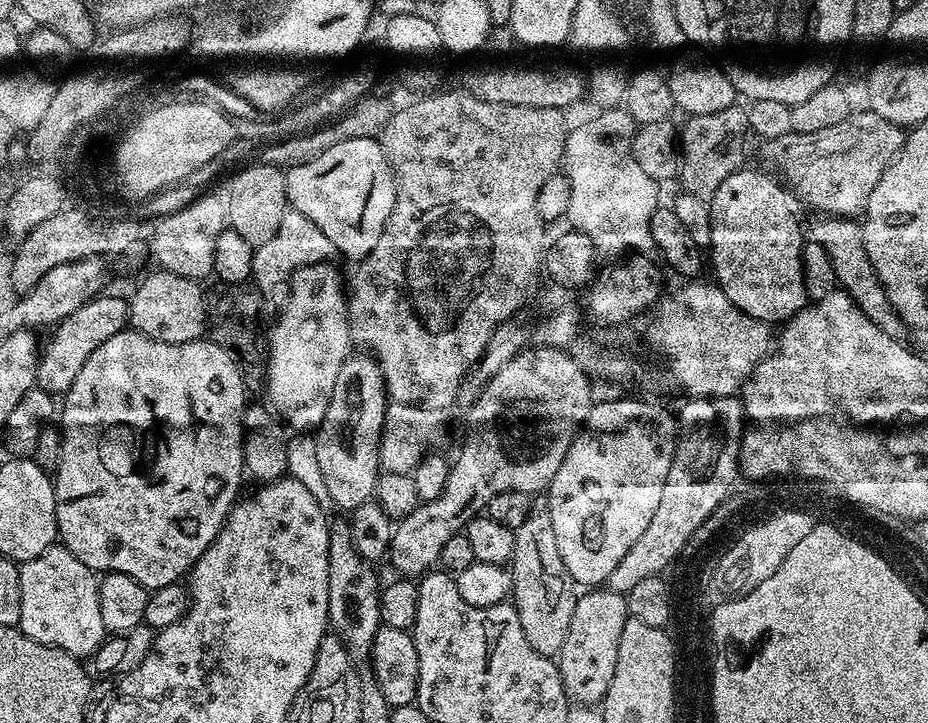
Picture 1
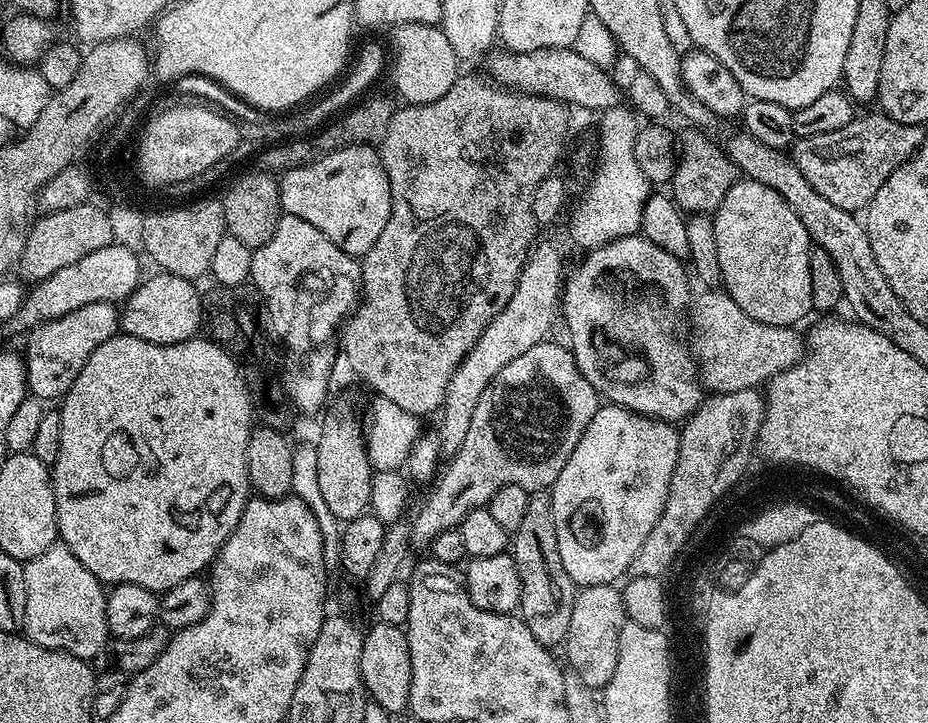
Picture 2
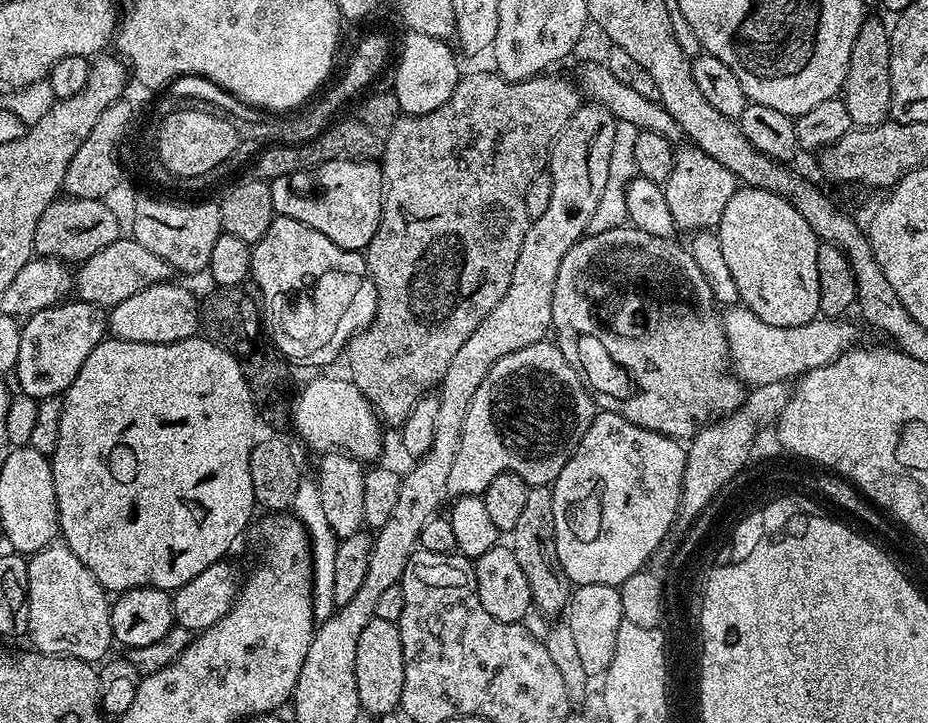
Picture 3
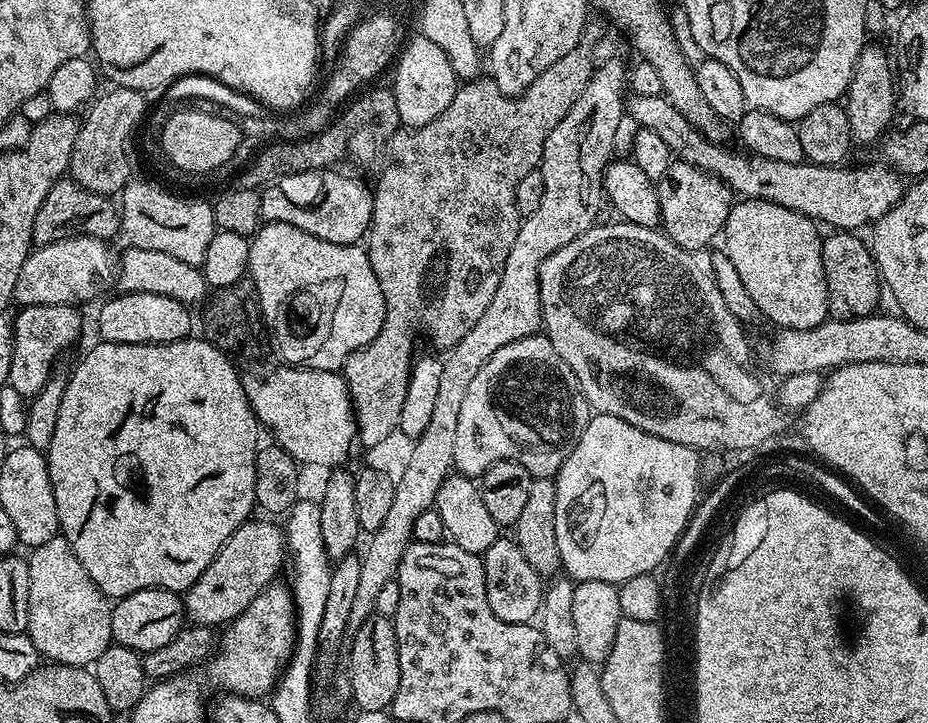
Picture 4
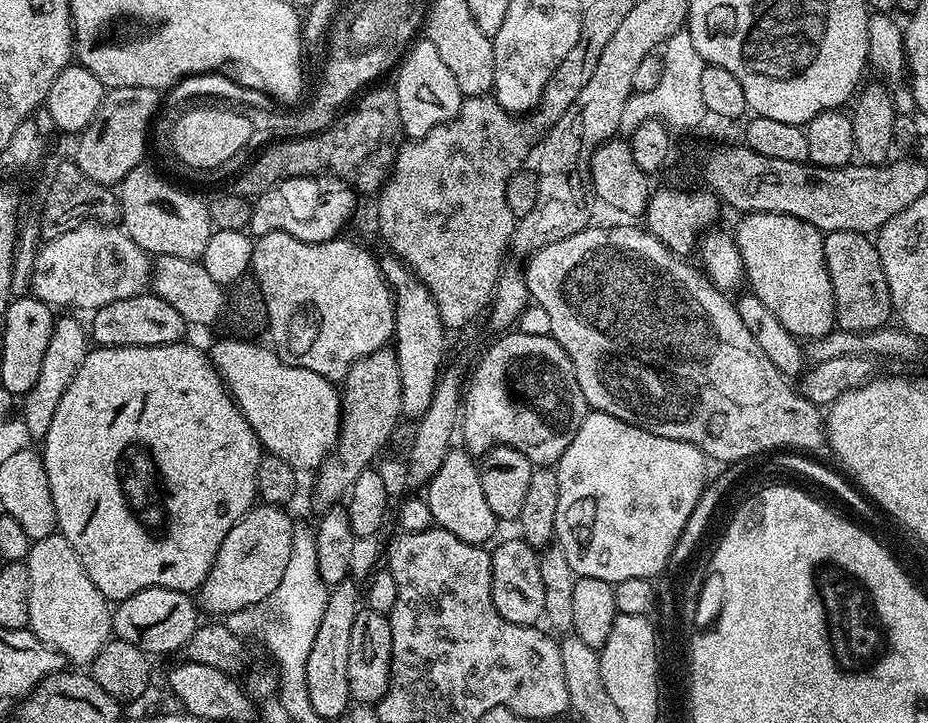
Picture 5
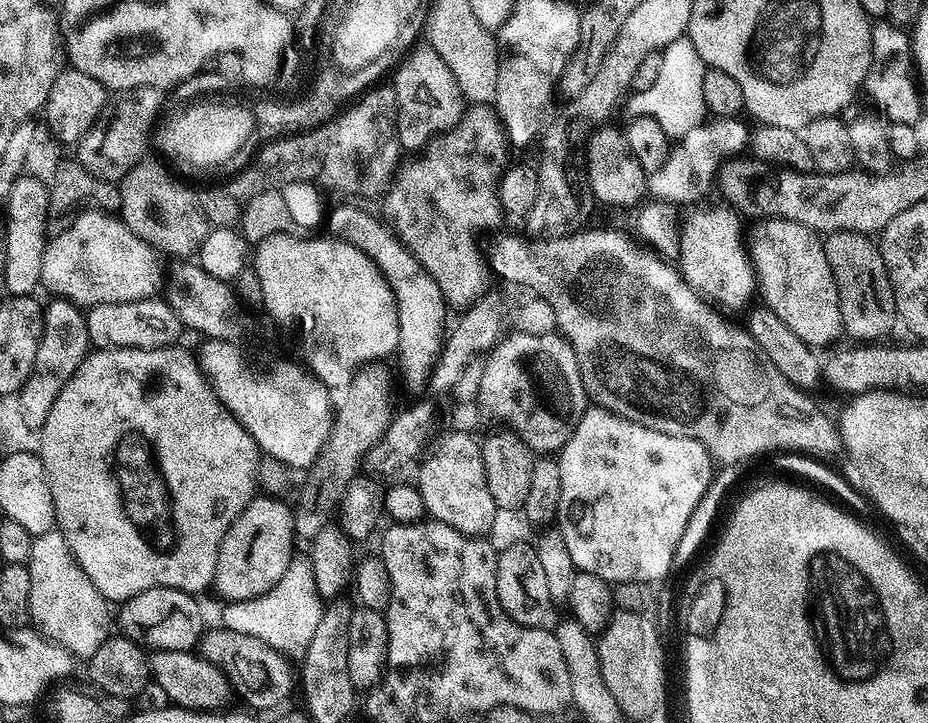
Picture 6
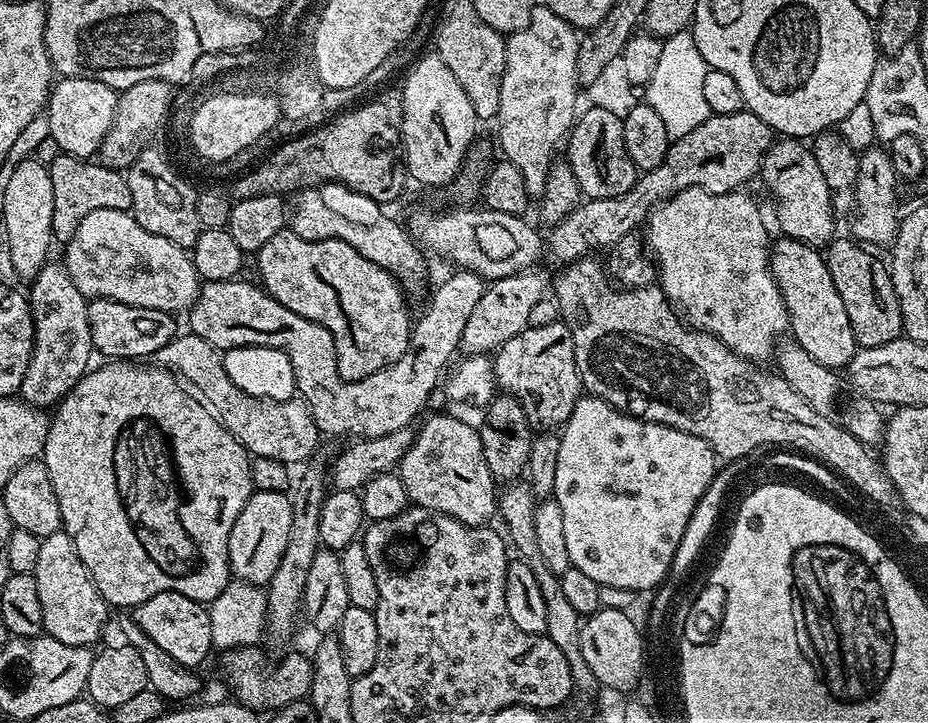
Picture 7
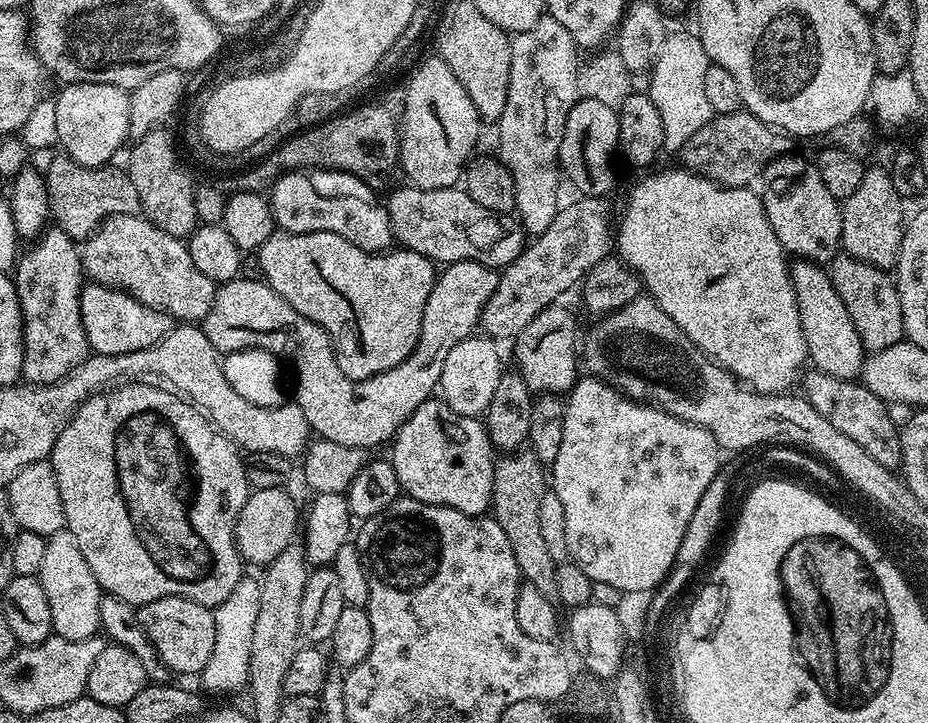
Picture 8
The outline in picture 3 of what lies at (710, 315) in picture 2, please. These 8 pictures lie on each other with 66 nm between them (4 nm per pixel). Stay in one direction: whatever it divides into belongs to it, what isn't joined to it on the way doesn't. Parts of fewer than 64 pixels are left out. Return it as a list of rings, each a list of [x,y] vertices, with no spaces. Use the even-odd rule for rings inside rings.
[[[728,306],[723,309],[724,333],[728,339],[728,354],[735,379],[748,386],[758,384],[795,381],[810,370],[825,368],[857,343],[856,328],[844,318],[817,318],[802,326],[770,326],[743,306]]]

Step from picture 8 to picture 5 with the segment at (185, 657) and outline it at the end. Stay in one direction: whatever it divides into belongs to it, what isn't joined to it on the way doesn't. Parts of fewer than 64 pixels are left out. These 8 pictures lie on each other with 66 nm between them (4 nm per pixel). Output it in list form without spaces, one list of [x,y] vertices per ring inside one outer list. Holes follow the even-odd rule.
[[[169,588],[138,590],[138,594],[130,594],[130,598],[115,605],[112,631],[115,639],[130,642],[153,657],[164,656],[167,652],[179,653],[184,643],[196,633],[196,612],[198,613],[197,605],[187,592]]]

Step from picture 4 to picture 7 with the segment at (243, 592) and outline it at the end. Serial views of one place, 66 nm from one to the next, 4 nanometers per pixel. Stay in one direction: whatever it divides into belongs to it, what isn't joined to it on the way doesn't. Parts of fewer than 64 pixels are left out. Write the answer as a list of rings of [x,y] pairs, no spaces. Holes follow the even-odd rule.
[[[253,491],[230,530],[228,566],[231,575],[246,584],[267,585],[274,578],[274,570],[278,570],[278,562],[282,562],[286,542],[290,542],[291,525],[292,501],[285,493]]]

